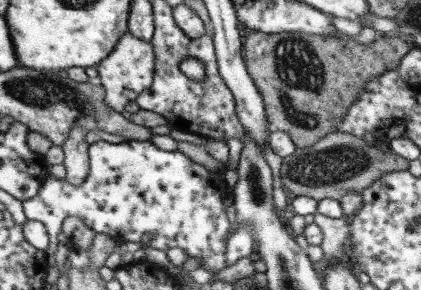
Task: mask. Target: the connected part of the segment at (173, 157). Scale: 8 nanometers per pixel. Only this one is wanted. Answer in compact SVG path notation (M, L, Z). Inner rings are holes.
M148 139L145 141L126 140L108 143L102 140L89 144L88 173L79 185L71 185L63 178L56 179L47 175L43 178L35 196L22 202L22 211L27 220L44 225L48 235L46 263L55 266L53 252L57 245L57 234L62 221L69 216L78 217L96 234L105 234L117 243L124 241L139 242L143 233L150 233L148 245L159 251L173 247L182 249L187 257L196 257L200 267L207 271L218 272L225 267L225 235L229 233L229 221L223 207L223 198L227 191L224 183L212 180L212 173L205 165L193 163L189 157L178 150L163 151L157 149Z

